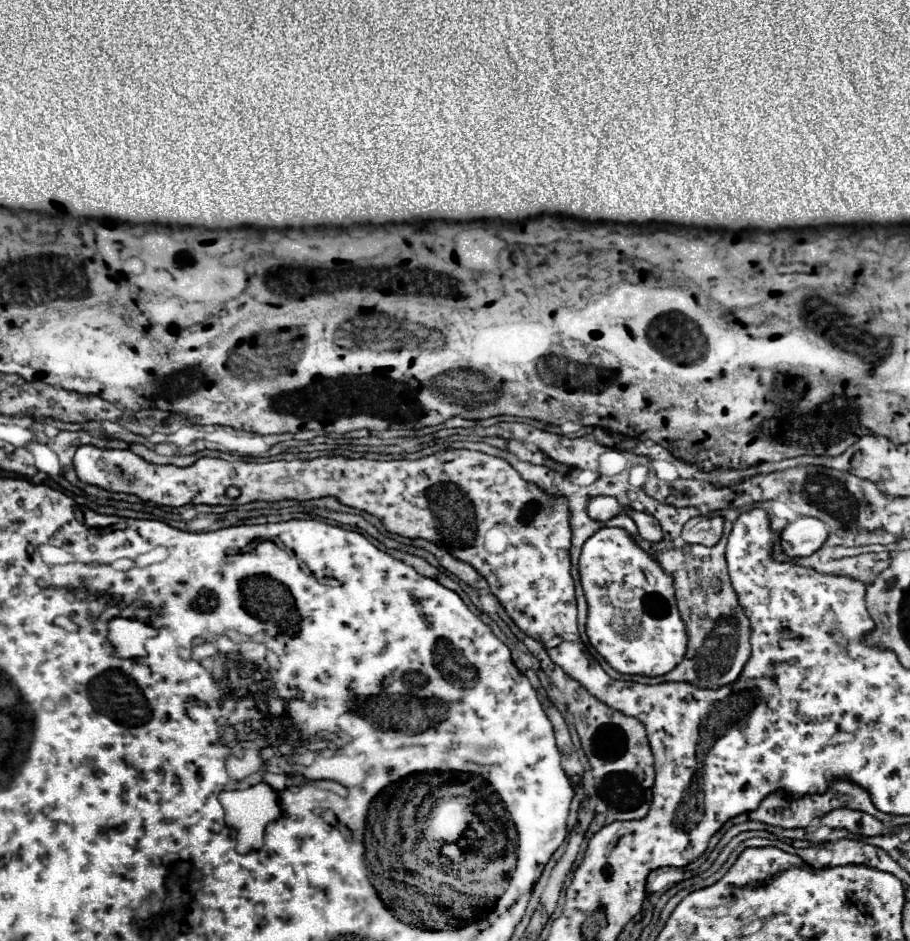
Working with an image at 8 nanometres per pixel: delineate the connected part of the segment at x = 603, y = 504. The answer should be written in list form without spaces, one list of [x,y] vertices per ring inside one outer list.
[[[596,496],[596,498],[592,498],[590,504],[588,504],[588,516],[590,516],[592,520],[606,522],[606,520],[610,520],[612,516],[618,514],[618,508],[620,508],[620,504],[618,504],[616,498]]]

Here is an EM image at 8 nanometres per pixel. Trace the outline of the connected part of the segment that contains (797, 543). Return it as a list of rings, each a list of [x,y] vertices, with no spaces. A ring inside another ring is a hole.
[[[798,518],[790,522],[780,534],[782,552],[790,558],[804,558],[824,546],[828,530],[824,522],[816,518]]]

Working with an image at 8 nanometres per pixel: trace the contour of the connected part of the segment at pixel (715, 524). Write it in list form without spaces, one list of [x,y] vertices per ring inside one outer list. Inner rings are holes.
[[[696,516],[696,518],[690,518],[684,524],[682,538],[688,544],[716,546],[718,540],[722,538],[722,524],[724,524],[724,520],[720,516],[712,516],[712,518]]]

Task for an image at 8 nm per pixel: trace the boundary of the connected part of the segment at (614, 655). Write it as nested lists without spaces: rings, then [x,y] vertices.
[[[602,528],[588,538],[578,566],[588,602],[586,634],[616,672],[656,678],[682,662],[688,636],[678,614],[672,578],[622,528]]]

